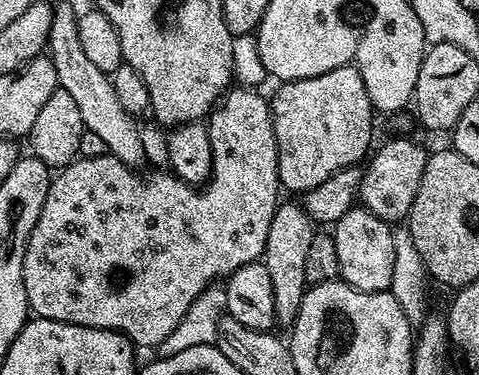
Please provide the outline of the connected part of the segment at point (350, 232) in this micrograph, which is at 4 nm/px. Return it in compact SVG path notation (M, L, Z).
M355 205L337 220L331 231L335 253L339 256L339 276L360 291L387 291L391 285L391 269L395 265L395 241L390 224L375 213Z

